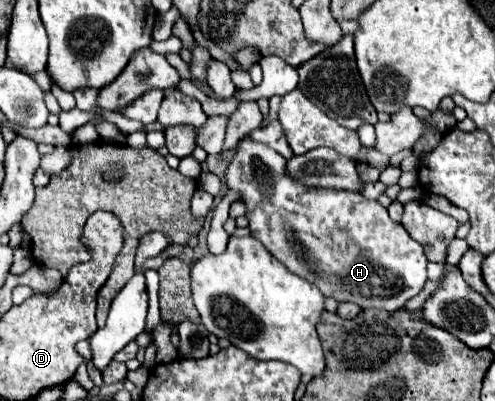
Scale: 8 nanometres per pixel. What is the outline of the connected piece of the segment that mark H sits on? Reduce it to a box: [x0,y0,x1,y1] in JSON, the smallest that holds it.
[225,136,427,312]

